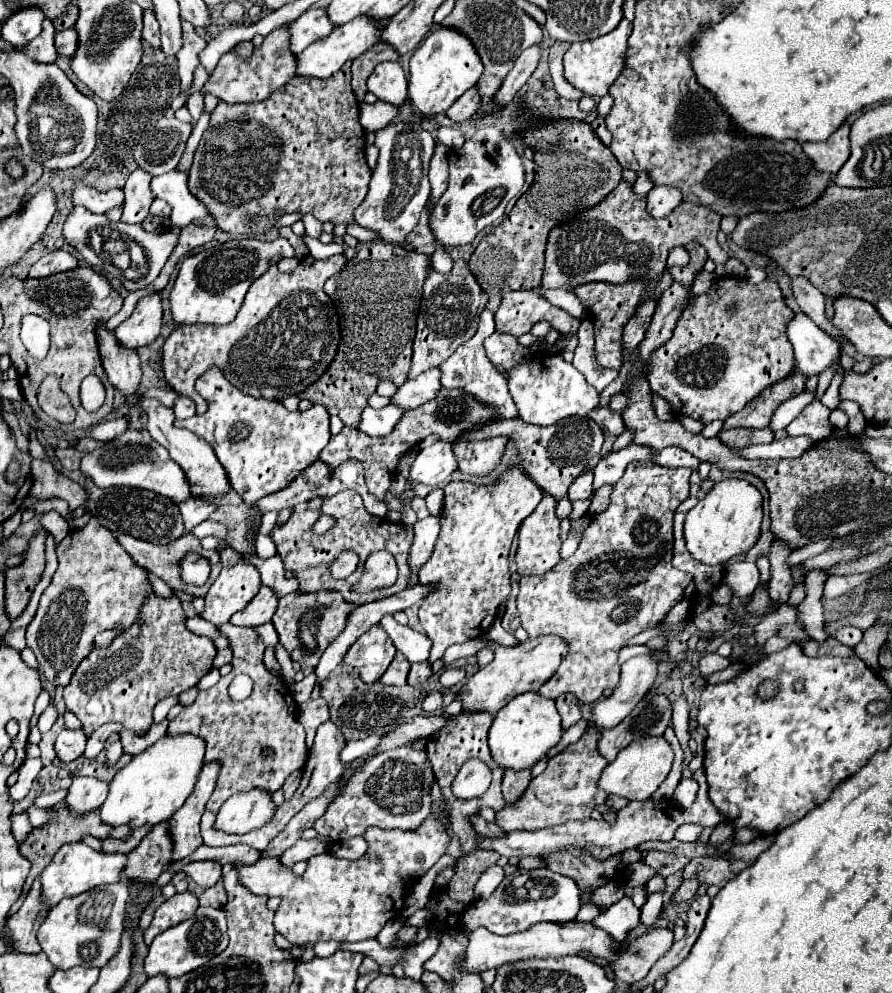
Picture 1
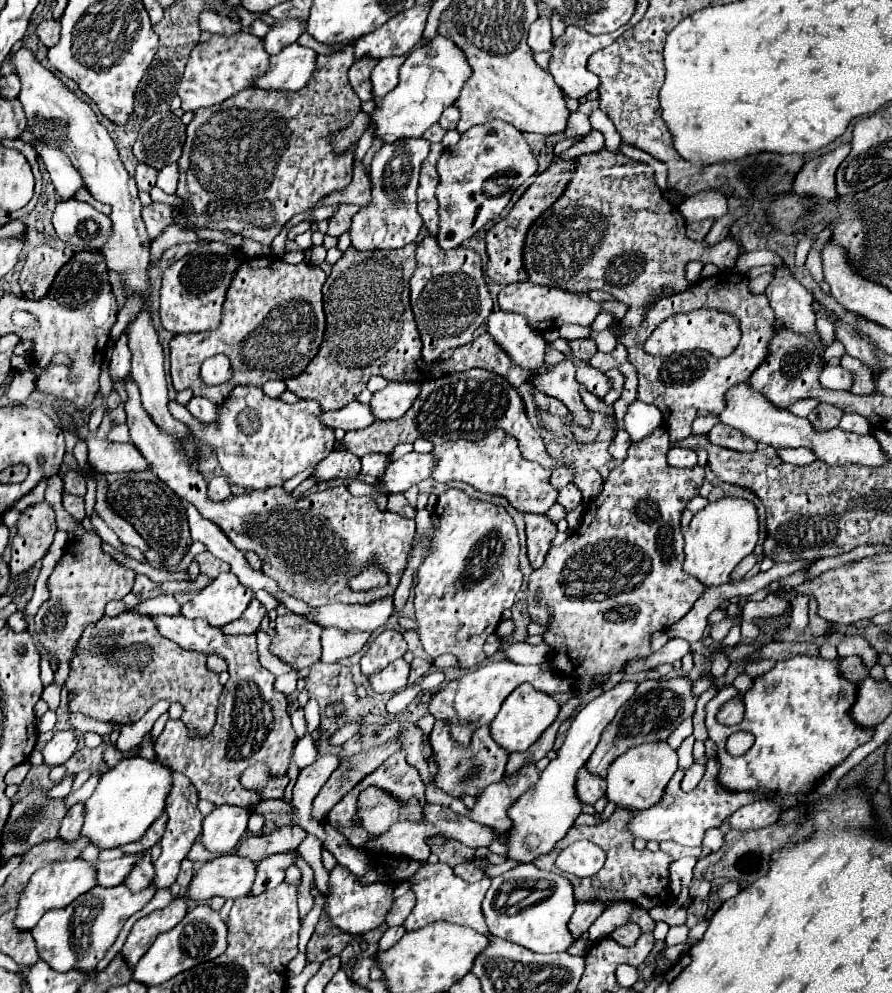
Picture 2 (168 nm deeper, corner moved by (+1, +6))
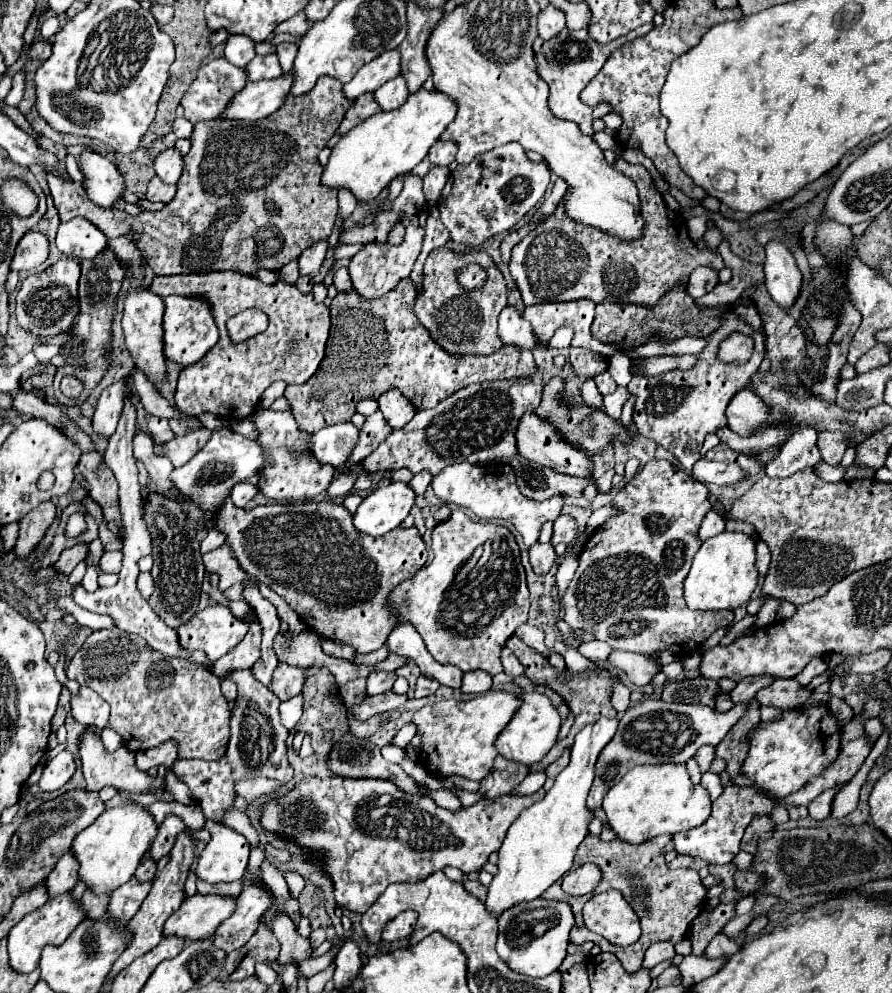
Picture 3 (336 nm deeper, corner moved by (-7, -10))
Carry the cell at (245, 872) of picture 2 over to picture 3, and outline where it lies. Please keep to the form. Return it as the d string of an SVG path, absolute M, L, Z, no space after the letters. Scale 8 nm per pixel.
M195 894L185 898L181 908L173 912L165 926L163 936L179 936L183 940L211 938L215 928L231 916L237 900L229 896L203 896Z

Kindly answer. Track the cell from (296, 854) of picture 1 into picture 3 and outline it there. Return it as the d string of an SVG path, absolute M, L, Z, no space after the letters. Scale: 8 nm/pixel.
M247 886L241 892L241 896L237 900L237 908L231 914L231 918L221 922L219 928L215 930L215 936L213 936L215 948L229 954L229 952L245 946L249 942L249 938L253 936L253 932L259 924L259 918L263 916L263 912L269 906L271 906L271 896L263 888Z

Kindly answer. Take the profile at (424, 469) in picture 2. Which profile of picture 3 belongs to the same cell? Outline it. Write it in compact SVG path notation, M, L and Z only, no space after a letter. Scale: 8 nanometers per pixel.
M383 484L371 490L371 494L359 504L357 512L353 514L353 526L357 532L383 536L407 518L413 504L415 492L409 488L409 484Z

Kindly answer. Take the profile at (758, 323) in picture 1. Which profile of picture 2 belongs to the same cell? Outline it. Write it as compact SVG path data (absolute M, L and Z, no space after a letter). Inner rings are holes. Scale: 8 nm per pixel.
M719 272L709 280L705 278L701 282L695 282L687 292L661 298L637 330L619 332L619 326L615 326L615 334L621 334L621 342L627 346L629 352L629 362L637 368L639 374L639 400L655 404L663 412L663 424L667 426L671 440L687 438L691 434L691 422L697 416L721 414L727 406L727 392L739 384L747 384L751 374L769 356L769 344L775 336L775 314L771 312L767 296L753 294L747 288L747 280L741 282L741 278L747 276L739 276L735 272ZM699 308L729 312L739 320L741 340L729 356L715 358L705 350L691 350L671 356L651 356L639 344L631 346L631 340L647 340L647 336L651 336L653 328L657 328L659 322L665 322L667 318L673 318L677 314L689 314Z

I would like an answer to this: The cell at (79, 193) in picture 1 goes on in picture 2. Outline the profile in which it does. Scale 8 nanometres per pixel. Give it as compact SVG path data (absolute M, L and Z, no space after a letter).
M27 130L21 134L21 138L23 138L27 144L31 144L31 146L37 150L37 154L45 160L45 166L47 166L47 170L49 170L49 176L51 176L51 180L53 180L53 184L55 184L55 192L57 192L63 200L73 200L75 194L79 192L79 188L85 190L85 182L83 182L81 174L79 174L79 170L73 168L71 160L67 160L67 156L65 156L63 150L59 150L59 148L49 148L49 146L45 146L45 144L33 144L31 134L29 134Z

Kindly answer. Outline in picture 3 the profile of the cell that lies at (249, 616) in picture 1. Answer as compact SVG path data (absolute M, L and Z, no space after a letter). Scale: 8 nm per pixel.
M251 622L247 636L227 656L219 658L213 664L211 674L217 678L225 678L229 672L251 668L259 658L259 644L261 644L261 624Z

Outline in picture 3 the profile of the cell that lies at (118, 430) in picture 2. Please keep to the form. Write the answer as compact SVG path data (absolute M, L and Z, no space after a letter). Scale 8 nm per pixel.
M199 428L199 430L191 432L191 434L187 434L187 436L177 436L173 442L169 442L165 446L167 458L173 462L175 468L181 468L207 444L207 440L211 438L209 434L211 434L211 430Z

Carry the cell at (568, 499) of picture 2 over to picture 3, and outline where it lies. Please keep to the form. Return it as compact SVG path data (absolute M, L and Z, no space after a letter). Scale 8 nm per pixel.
M559 516L553 522L553 536L551 536L551 544L559 544L559 542L571 542L577 536L575 530L575 520L571 516Z

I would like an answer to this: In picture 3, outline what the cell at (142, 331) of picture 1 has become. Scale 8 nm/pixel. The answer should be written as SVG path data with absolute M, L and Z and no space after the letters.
M115 382L107 386L101 398L97 400L95 414L93 414L93 430L99 436L109 438L117 428L121 410L123 410L123 382Z

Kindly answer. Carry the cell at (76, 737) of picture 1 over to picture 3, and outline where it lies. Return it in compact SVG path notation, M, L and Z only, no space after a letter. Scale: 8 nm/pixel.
M61 752L55 758L51 758L45 768L43 774L39 778L39 788L43 792L53 792L59 790L63 784L67 784L67 780L73 776L75 772L75 760L71 752Z

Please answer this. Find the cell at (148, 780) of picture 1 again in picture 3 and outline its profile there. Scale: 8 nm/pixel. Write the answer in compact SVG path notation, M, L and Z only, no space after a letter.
M141 806L105 810L99 820L79 832L79 836L75 836L73 840L71 852L79 862L79 880L85 882L85 886L97 896L113 892L135 874L139 858L143 858L143 852L149 850L155 832L155 820Z

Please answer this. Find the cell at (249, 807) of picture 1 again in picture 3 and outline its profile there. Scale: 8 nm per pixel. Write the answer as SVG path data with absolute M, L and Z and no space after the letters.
M209 819L206 820L205 826L211 833L211 842L205 846L205 850L199 856L197 876L201 880L209 882L209 884L241 880L243 878L243 872L247 868L247 860L249 860L249 842L245 840L245 836L237 834L235 830L231 830L227 826L221 826L221 824Z

